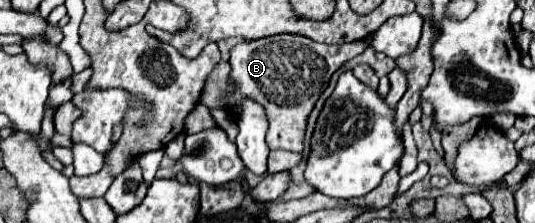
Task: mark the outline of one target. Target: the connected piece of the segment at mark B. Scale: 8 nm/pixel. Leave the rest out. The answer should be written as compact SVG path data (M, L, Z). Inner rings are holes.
M287 33L265 37L259 41L241 41L231 49L229 57L229 85L233 87L233 91L225 99L227 113L235 119L241 113L241 99L253 99L255 103L261 103L269 121L269 147L301 153L307 117L319 95L327 89L331 75L343 63L363 53L367 47L369 43L363 39L345 45L321 45L307 37Z

